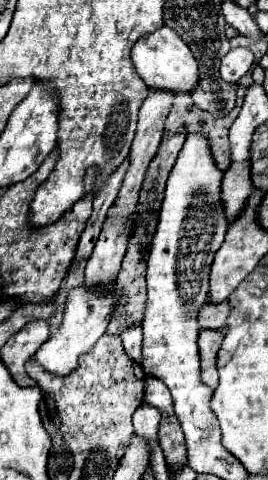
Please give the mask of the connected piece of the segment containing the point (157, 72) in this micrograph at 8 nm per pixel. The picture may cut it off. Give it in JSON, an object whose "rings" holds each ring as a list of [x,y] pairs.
{"rings":[[[168,26],[158,28],[156,32],[150,32],[146,36],[142,36],[132,52],[132,64],[134,70],[138,72],[138,76],[144,80],[144,84],[148,88],[164,88],[164,90],[174,90],[174,92],[190,92],[196,82],[198,82],[198,64],[196,58],[192,56],[190,48],[186,46],[186,42]]]}

